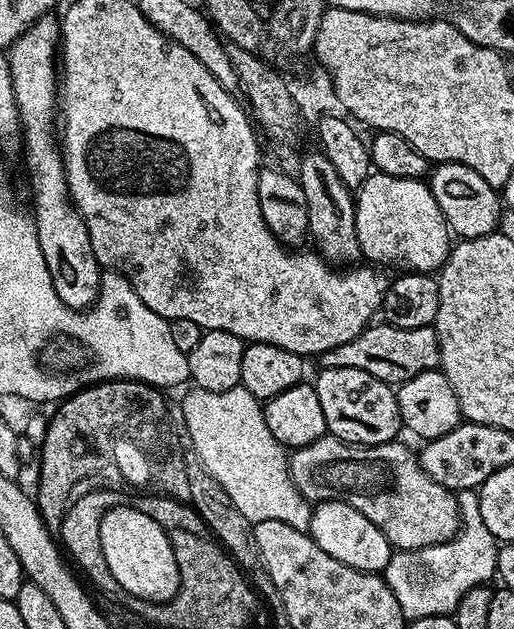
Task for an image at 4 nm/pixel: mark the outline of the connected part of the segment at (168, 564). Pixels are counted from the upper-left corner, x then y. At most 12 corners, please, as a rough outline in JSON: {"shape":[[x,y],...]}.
{"shape":[[133,505],[108,506],[99,540],[121,589],[177,593],[171,537]]}

